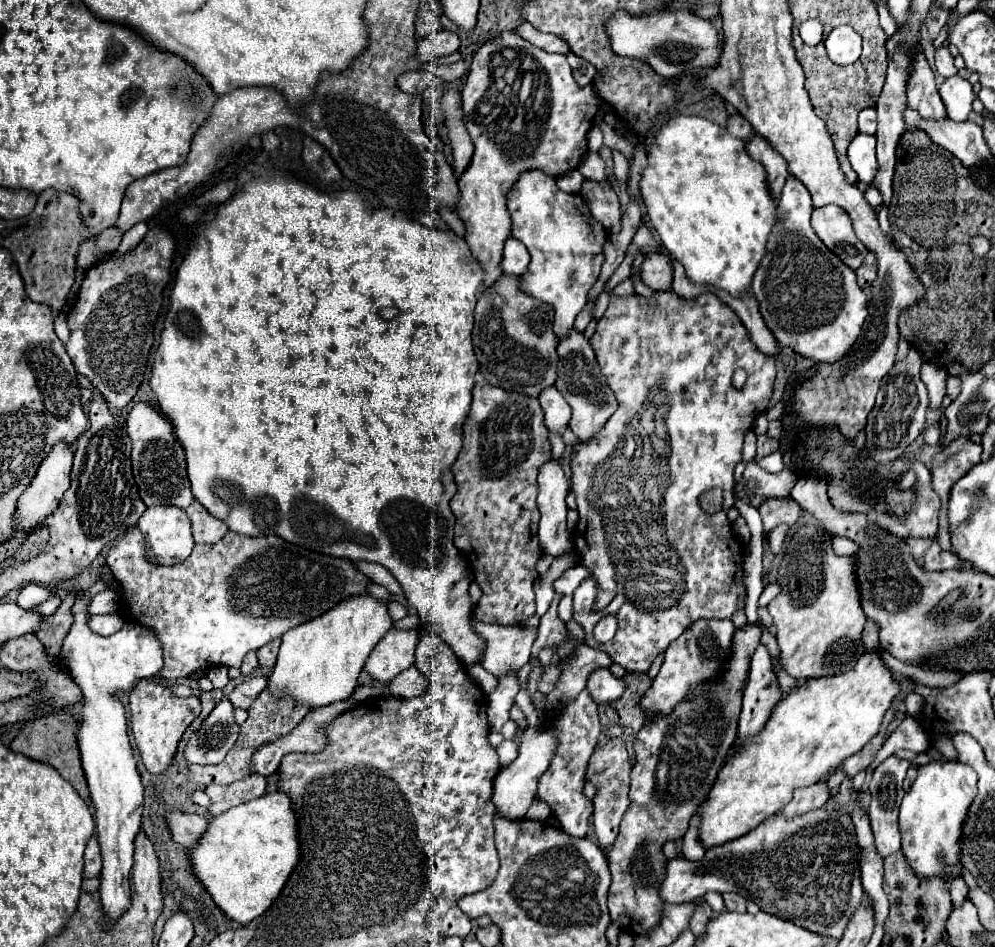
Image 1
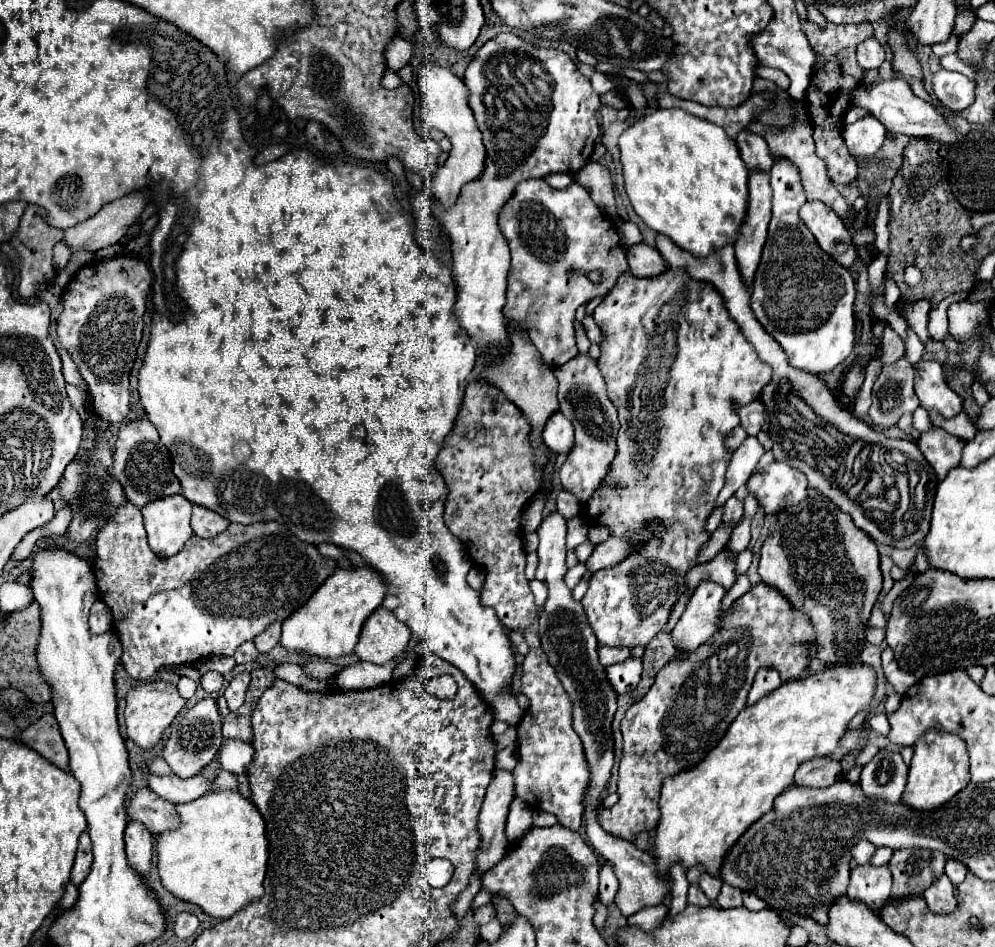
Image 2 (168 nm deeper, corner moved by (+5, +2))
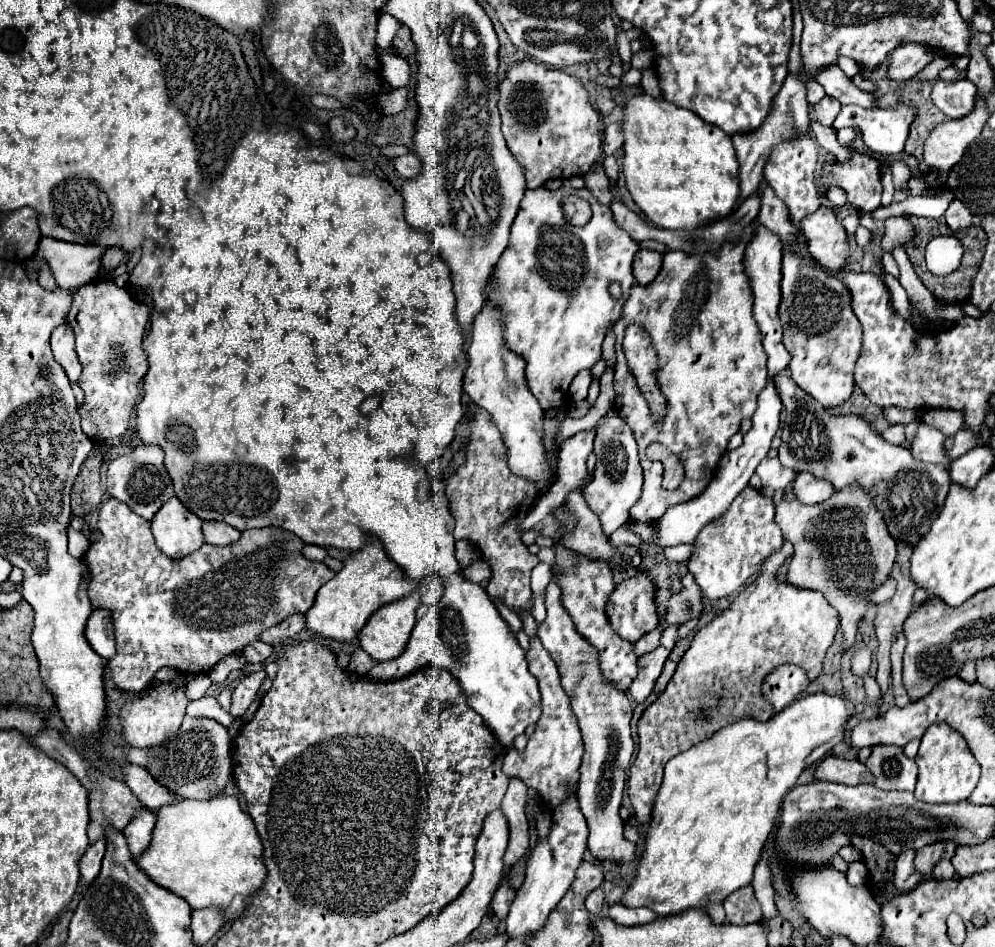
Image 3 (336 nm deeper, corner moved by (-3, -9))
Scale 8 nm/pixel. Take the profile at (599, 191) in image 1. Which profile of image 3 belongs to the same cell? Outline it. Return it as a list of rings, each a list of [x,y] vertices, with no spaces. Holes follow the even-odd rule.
[[[594,163],[590,167],[588,173],[584,173],[584,181],[586,181],[586,187],[590,189],[590,193],[602,203],[602,205],[610,205],[612,201],[612,193],[608,189],[608,177],[602,169],[600,163]]]

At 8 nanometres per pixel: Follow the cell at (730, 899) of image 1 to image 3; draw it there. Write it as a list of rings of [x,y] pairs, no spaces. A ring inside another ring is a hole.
[[[752,885],[738,889],[724,901],[726,921],[732,925],[748,925],[758,923],[762,919],[762,907],[754,897]]]

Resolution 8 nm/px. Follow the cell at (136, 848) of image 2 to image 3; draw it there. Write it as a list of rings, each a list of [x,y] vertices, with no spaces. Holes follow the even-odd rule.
[[[140,809],[134,819],[122,829],[126,841],[128,841],[128,847],[130,847],[130,853],[134,857],[138,857],[150,843],[152,839],[152,829],[154,829],[154,823],[156,823],[156,815],[150,811],[150,809]]]

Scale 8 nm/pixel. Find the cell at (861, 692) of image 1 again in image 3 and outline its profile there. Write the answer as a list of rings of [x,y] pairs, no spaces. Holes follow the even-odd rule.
[[[816,693],[804,699],[794,701],[792,705],[788,705],[786,709],[782,709],[780,713],[774,713],[770,721],[766,723],[758,723],[758,721],[738,721],[732,723],[728,727],[722,727],[718,733],[714,733],[712,737],[700,741],[698,745],[690,747],[684,753],[678,753],[676,757],[672,757],[666,767],[664,767],[664,783],[656,795],[654,807],[652,807],[652,821],[648,823],[646,829],[646,837],[644,837],[644,851],[640,855],[640,861],[636,865],[636,877],[632,881],[632,885],[626,889],[626,893],[622,895],[622,905],[626,907],[648,907],[652,909],[656,915],[676,915],[682,913],[686,909],[706,909],[710,903],[724,903],[724,899],[734,893],[736,889],[750,885],[752,877],[754,877],[754,867],[762,855],[762,847],[770,835],[770,831],[774,829],[774,821],[780,813],[780,803],[784,799],[784,795],[796,785],[796,779],[800,777],[800,773],[812,765],[814,761],[818,761],[826,751],[830,751],[834,745],[838,745],[842,741],[842,733],[844,733],[844,725],[848,721],[848,709],[844,705],[844,701],[836,695],[826,695],[826,693]]]

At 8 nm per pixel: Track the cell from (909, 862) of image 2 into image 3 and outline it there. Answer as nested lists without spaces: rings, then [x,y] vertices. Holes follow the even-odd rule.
[[[938,841],[926,847],[920,847],[916,851],[916,869],[920,871],[922,879],[930,879],[932,877],[932,867],[946,855],[946,859],[952,857],[956,845],[952,841]]]

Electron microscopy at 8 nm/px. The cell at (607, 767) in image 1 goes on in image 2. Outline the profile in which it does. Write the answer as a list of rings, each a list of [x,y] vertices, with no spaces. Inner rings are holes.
[[[604,860],[602,868],[600,868],[600,900],[606,908],[610,908],[614,904],[616,892],[618,892],[618,880],[614,874],[614,866]]]

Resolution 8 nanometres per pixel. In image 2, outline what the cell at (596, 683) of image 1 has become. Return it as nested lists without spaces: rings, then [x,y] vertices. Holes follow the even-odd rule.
[[[628,658],[620,664],[612,664],[606,668],[608,682],[612,684],[616,694],[628,694],[636,688],[640,674],[642,674],[642,662],[640,658]]]

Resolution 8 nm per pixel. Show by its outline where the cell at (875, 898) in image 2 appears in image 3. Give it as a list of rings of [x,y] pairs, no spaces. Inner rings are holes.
[[[902,849],[902,853],[898,855],[894,883],[900,893],[914,889],[922,881],[920,873],[916,873],[916,867],[914,867],[914,855],[916,855],[914,849]]]

